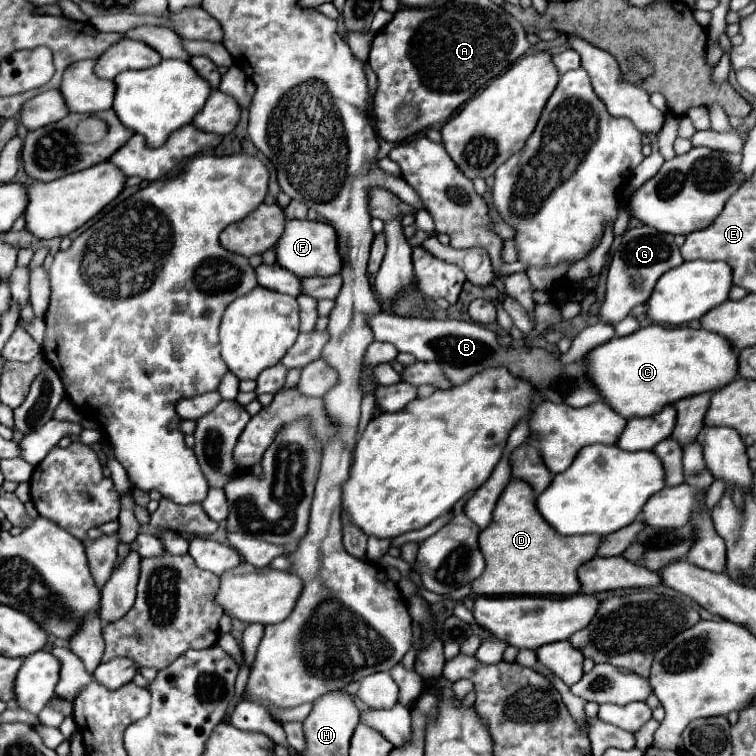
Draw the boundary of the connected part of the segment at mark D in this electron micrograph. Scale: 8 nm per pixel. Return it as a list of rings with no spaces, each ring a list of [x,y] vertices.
[[[512,478],[496,502],[492,522],[480,530],[478,546],[486,560],[480,578],[472,582],[478,596],[572,596],[580,592],[576,570],[594,558],[600,536],[560,536],[538,514],[534,492]]]

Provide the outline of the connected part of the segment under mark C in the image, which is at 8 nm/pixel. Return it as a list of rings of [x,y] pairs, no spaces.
[[[652,324],[630,336],[600,344],[588,352],[588,376],[604,392],[604,400],[624,418],[652,416],[678,400],[716,392],[738,376],[738,350],[720,334],[704,328],[662,328]]]

